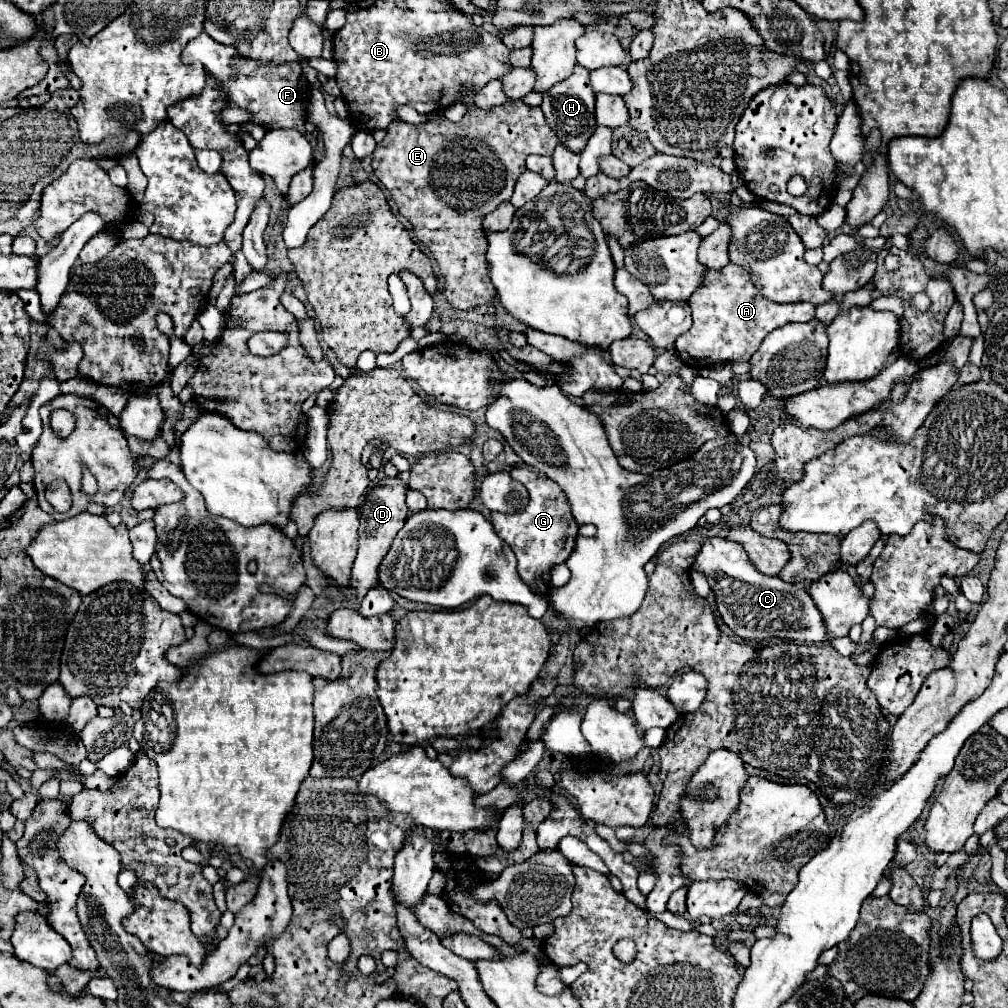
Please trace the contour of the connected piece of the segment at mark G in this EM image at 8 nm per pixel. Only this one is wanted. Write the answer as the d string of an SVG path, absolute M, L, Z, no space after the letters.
M514 467L510 475L512 479L526 485L526 489L530 491L530 503L518 515L492 513L490 521L496 533L516 553L518 575L522 577L522 581L530 585L530 589L534 589L536 593L546 593L550 587L550 569L558 563L564 563L574 549L574 541L578 537L578 523L570 511L566 493L552 479L546 479L544 475L526 467Z

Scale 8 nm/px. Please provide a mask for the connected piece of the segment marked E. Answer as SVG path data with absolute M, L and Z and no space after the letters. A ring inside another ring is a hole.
M510 99L492 109L470 109L458 123L440 119L410 125L396 119L388 125L388 135L378 143L372 155L374 175L386 187L398 211L410 221L418 241L422 241L436 259L440 275L446 283L442 295L454 309L472 309L490 303L496 297L484 259L486 233L482 229L482 219L486 213L494 211L500 203L512 197L516 179L526 171L526 157L532 153L552 157L556 145L558 139L548 127L540 107ZM440 159L444 159L444 167L438 167Z

